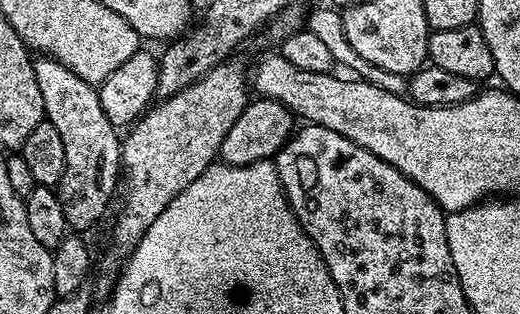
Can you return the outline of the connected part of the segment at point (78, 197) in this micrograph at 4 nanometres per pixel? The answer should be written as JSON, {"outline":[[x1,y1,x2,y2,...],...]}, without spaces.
{"outline":[[37,56,32,62,34,79,38,79,38,91,42,91,42,103,46,120,54,123,58,135,62,135,62,147,66,147,66,167,58,186,62,211,66,215,69,230,84,231,104,217,112,192,122,177,120,150,122,137,117,126,106,119,102,111,100,90,95,85,78,79,70,67,58,63,53,57]]}

